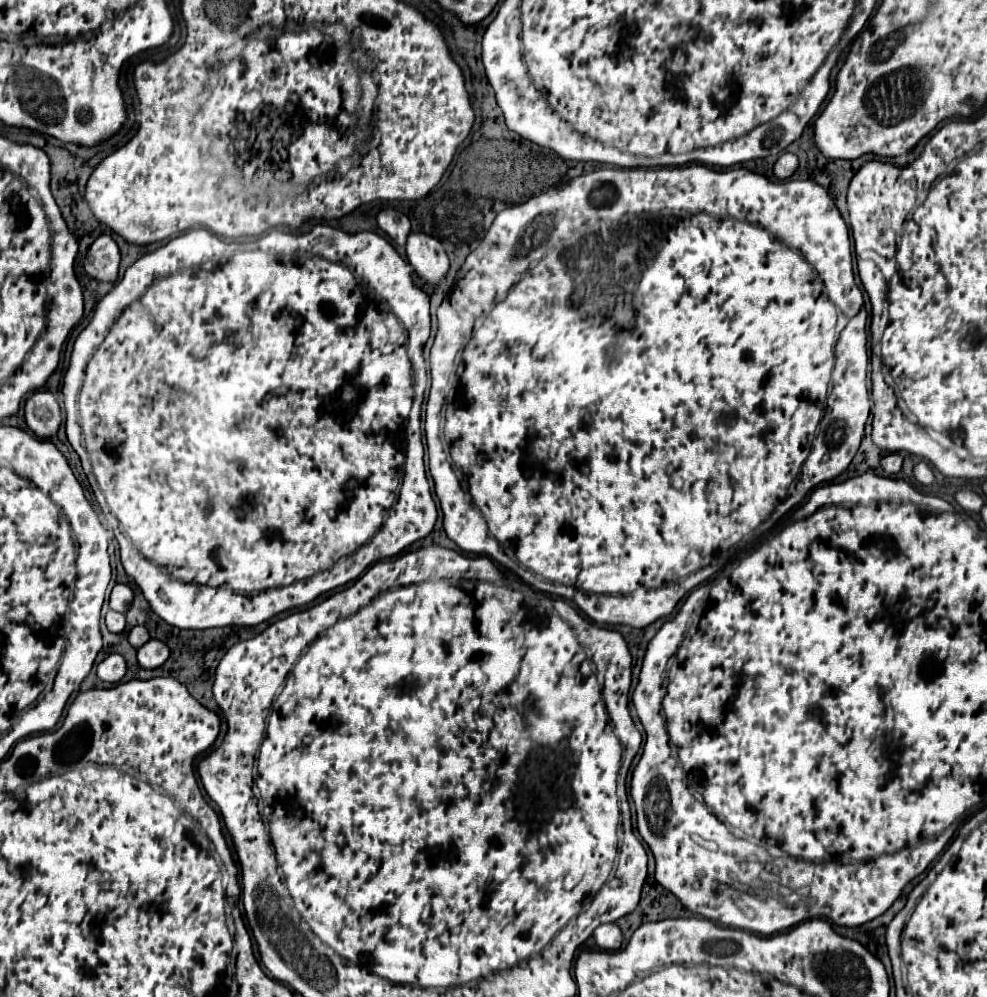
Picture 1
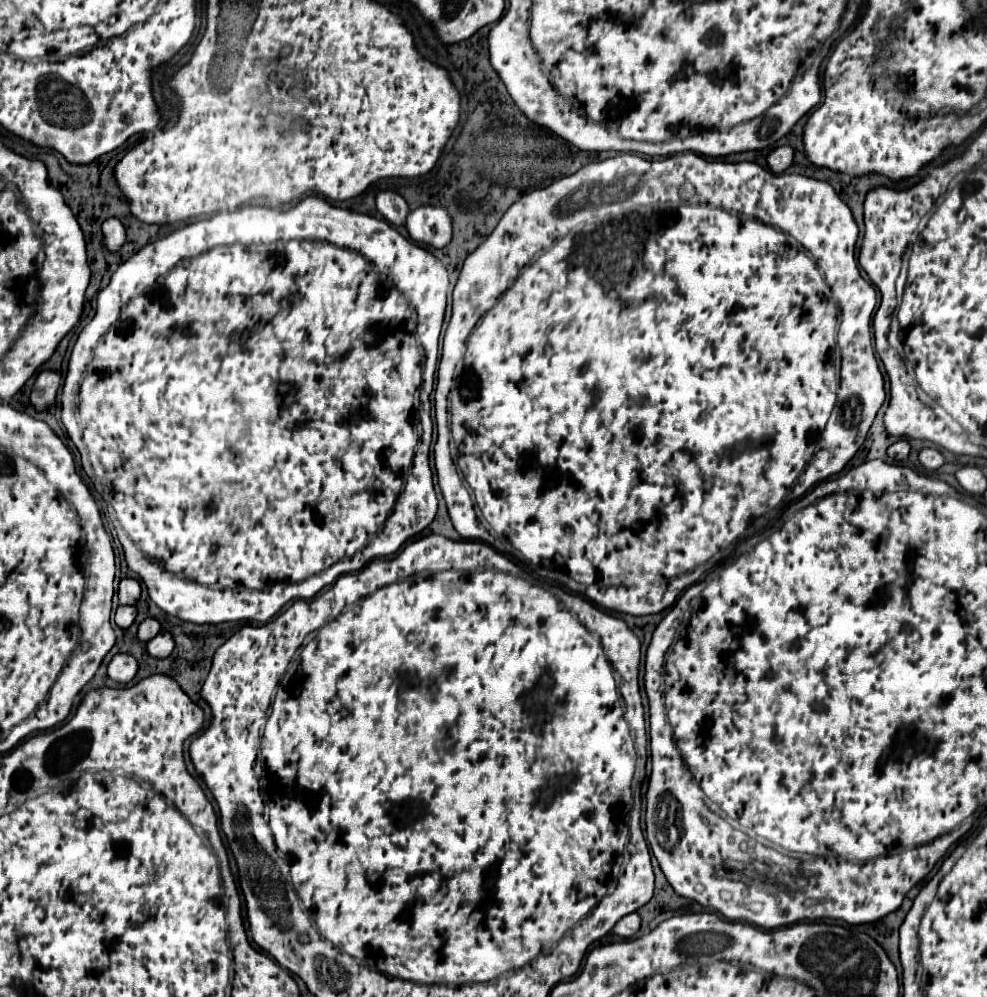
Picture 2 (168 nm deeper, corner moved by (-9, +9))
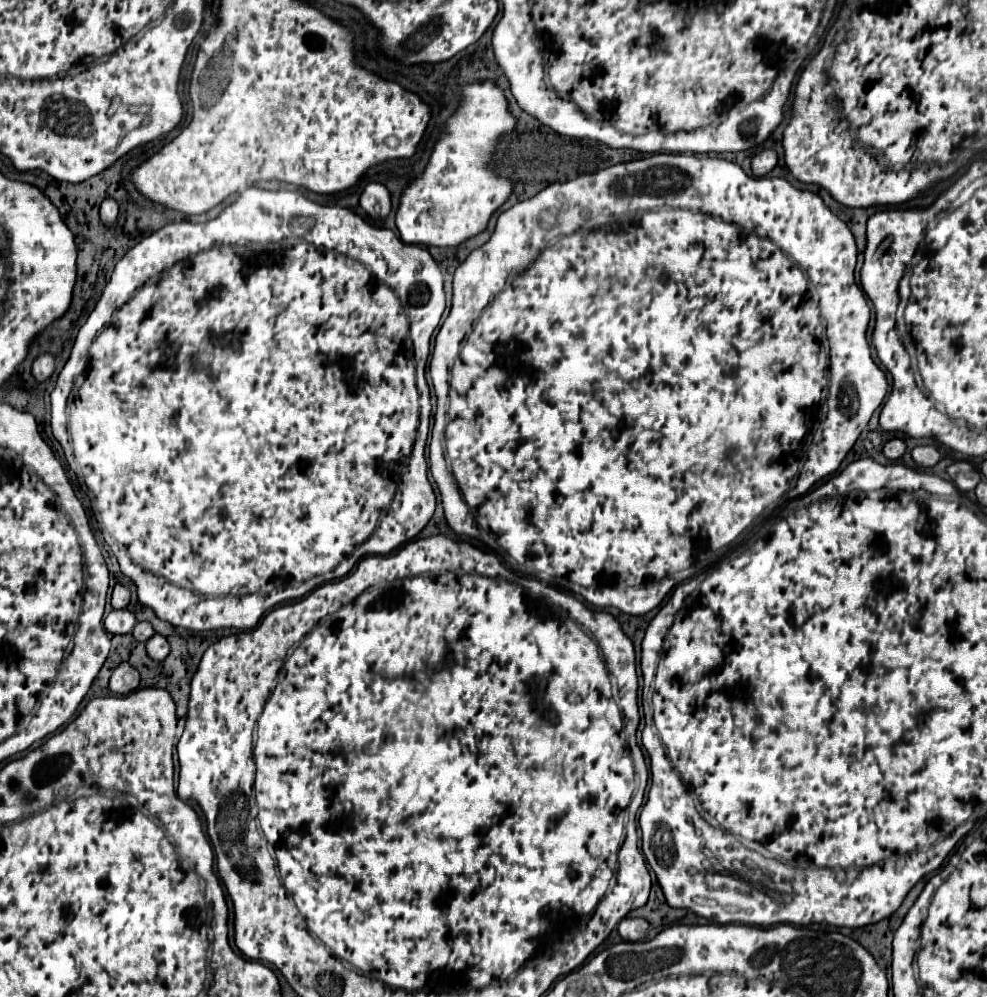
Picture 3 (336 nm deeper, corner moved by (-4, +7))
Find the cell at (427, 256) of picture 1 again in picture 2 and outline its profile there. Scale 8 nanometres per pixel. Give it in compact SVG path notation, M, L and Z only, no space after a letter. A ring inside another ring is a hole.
M421 205L413 209L407 215L405 227L413 241L421 241L423 245L431 245L437 249L445 247L451 241L453 231L453 223L447 209L435 205Z

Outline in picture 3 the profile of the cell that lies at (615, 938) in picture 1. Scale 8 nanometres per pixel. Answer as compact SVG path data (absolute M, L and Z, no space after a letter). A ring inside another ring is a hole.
M626 917L620 921L618 925L618 933L624 941L640 941L646 937L648 933L648 921L646 919L634 919L634 917Z

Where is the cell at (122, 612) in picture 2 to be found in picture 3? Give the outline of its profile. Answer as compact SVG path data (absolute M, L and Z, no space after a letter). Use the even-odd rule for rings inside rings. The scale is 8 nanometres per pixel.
M120 609L120 611L110 611L106 621L104 621L106 629L110 633L116 633L116 635L124 635L124 633L130 633L136 625L136 617L132 611L128 609Z

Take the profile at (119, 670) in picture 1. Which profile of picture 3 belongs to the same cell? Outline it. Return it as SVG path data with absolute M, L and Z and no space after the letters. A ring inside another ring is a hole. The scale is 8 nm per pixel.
M120 663L114 671L112 671L112 677L110 677L110 691L118 693L118 695L126 695L126 693L132 693L140 683L140 675L138 671L130 665L130 663Z

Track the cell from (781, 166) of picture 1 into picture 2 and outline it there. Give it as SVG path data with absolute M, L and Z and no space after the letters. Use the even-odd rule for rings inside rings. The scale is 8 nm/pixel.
M789 145L783 147L775 147L769 155L767 155L767 165L773 173L783 173L793 161L793 149Z

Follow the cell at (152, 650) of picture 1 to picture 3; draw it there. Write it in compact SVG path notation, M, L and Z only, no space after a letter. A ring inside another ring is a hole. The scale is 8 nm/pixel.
M152 635L148 641L146 641L146 651L148 651L148 655L154 659L154 661L162 661L162 659L166 659L166 655L170 653L170 645L168 645L168 641L166 641L166 637L162 637L162 635Z

